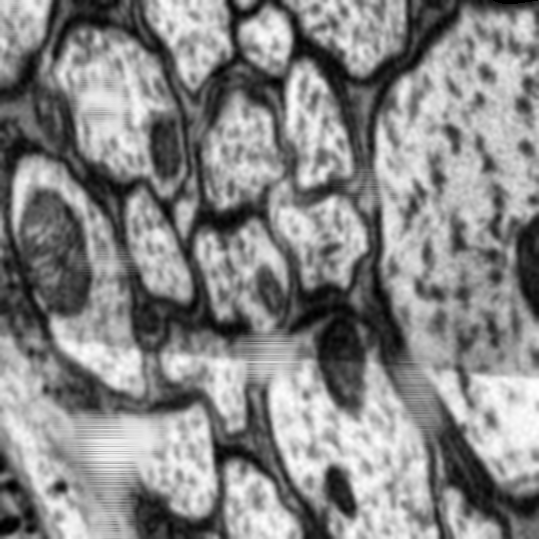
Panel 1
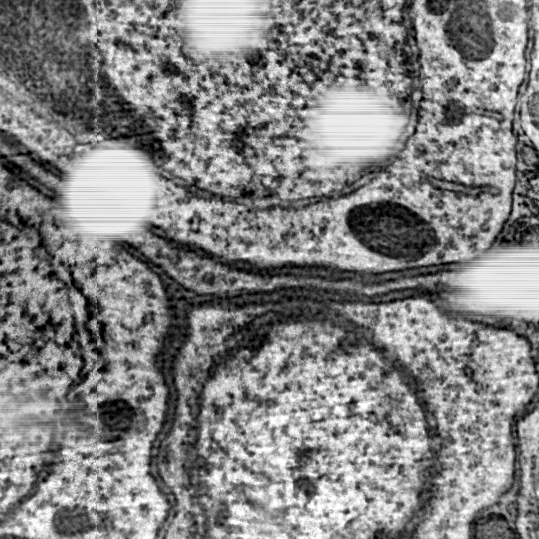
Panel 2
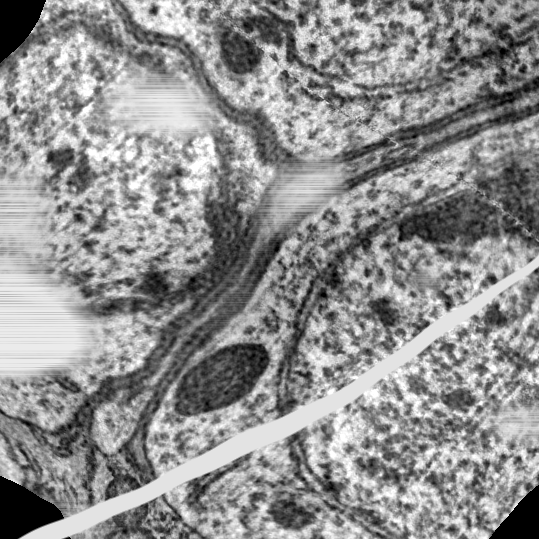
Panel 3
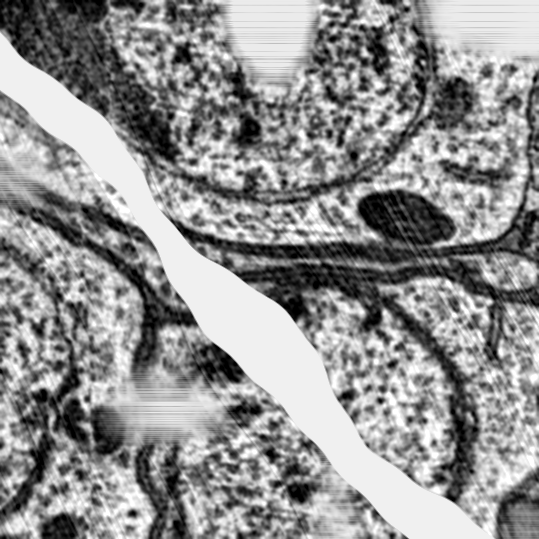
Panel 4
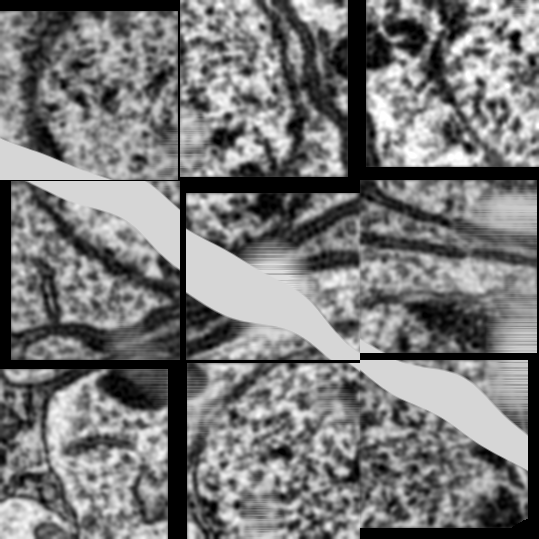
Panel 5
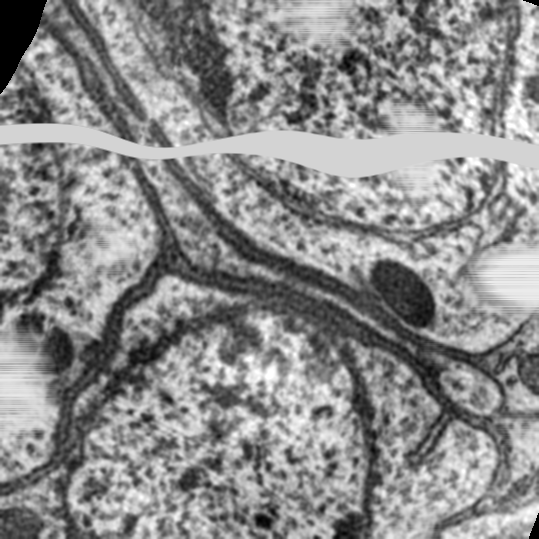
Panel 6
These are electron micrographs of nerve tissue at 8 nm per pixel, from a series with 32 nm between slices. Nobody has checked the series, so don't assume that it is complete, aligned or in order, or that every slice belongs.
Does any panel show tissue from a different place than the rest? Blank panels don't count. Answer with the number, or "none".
1

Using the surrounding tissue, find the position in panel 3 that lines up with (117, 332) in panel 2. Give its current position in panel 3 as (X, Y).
(301, 107)

